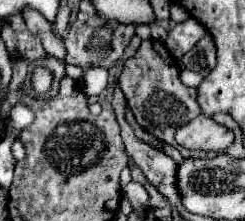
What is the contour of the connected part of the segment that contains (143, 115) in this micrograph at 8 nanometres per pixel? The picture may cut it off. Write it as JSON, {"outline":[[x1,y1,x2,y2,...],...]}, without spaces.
{"outline":[[143,40,139,50,135,52,135,56,131,56,121,72,119,78,121,90,127,96,129,108,133,110,133,116,137,120,137,124,143,130,149,130,149,134,153,134,155,138,167,142,174,146,184,158,214,158,215,152,197,152,189,151,180,146,173,140,173,134,179,126,187,124,191,118,201,114,201,108,197,104,197,90,195,88,187,88,181,84,179,80,179,64,177,60,167,52,165,44,159,40]]}

